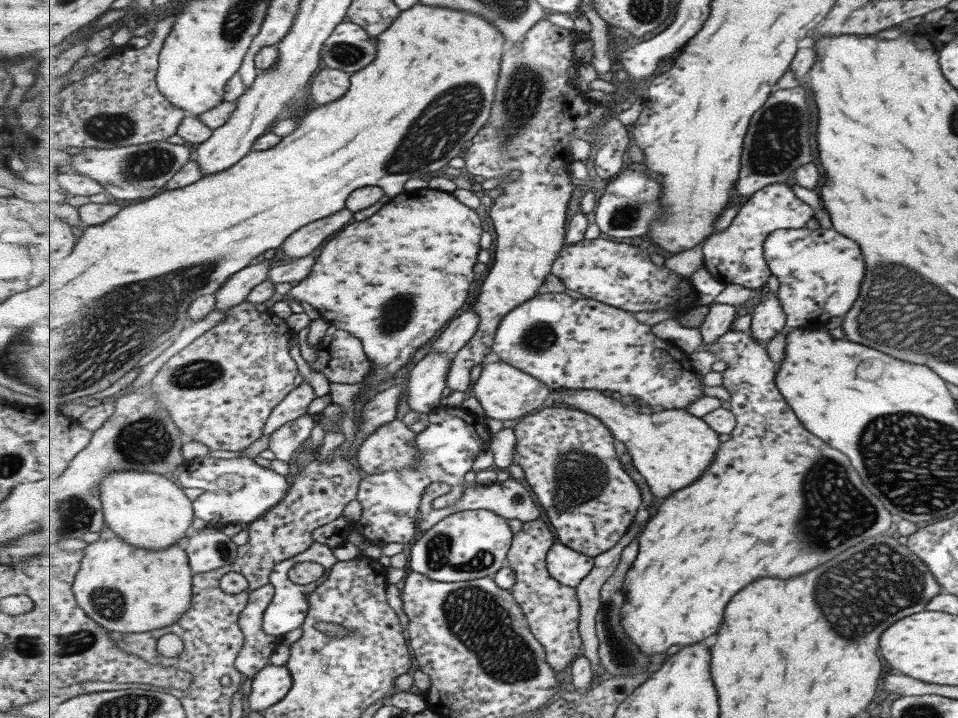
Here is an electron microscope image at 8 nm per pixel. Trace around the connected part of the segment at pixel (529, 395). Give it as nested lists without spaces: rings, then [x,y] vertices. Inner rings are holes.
[[[493,358],[486,361],[482,367],[480,377],[472,386],[473,394],[479,400],[488,418],[497,420],[520,420],[543,408],[550,400],[553,388],[546,382],[535,378],[535,375],[511,365],[511,363]]]

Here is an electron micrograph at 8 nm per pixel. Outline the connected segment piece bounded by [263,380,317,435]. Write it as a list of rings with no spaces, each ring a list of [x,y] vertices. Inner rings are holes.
[[[309,380],[303,381],[299,388],[287,395],[285,401],[276,406],[267,424],[263,426],[263,435],[271,435],[284,424],[307,414],[309,404],[315,398],[317,398],[317,394],[315,394],[313,386],[309,384]]]

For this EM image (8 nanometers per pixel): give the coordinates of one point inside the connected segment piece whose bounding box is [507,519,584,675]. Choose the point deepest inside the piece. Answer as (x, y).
(553, 609)

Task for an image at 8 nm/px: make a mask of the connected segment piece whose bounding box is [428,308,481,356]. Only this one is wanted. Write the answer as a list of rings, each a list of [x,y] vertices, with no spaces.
[[[477,310],[465,311],[454,318],[449,325],[434,339],[428,353],[449,353],[455,355],[463,348],[477,332],[481,324],[481,315]]]

